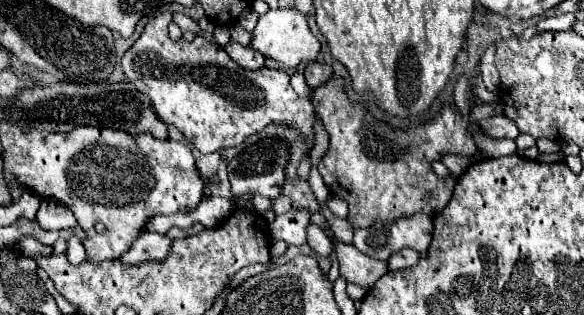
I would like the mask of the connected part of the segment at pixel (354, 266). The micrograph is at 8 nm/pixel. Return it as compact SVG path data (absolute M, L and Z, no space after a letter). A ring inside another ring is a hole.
M334 239L334 247L340 261L340 275L348 283L360 285L368 291L388 271L388 261L372 259L360 253L354 245L344 245L338 239Z

